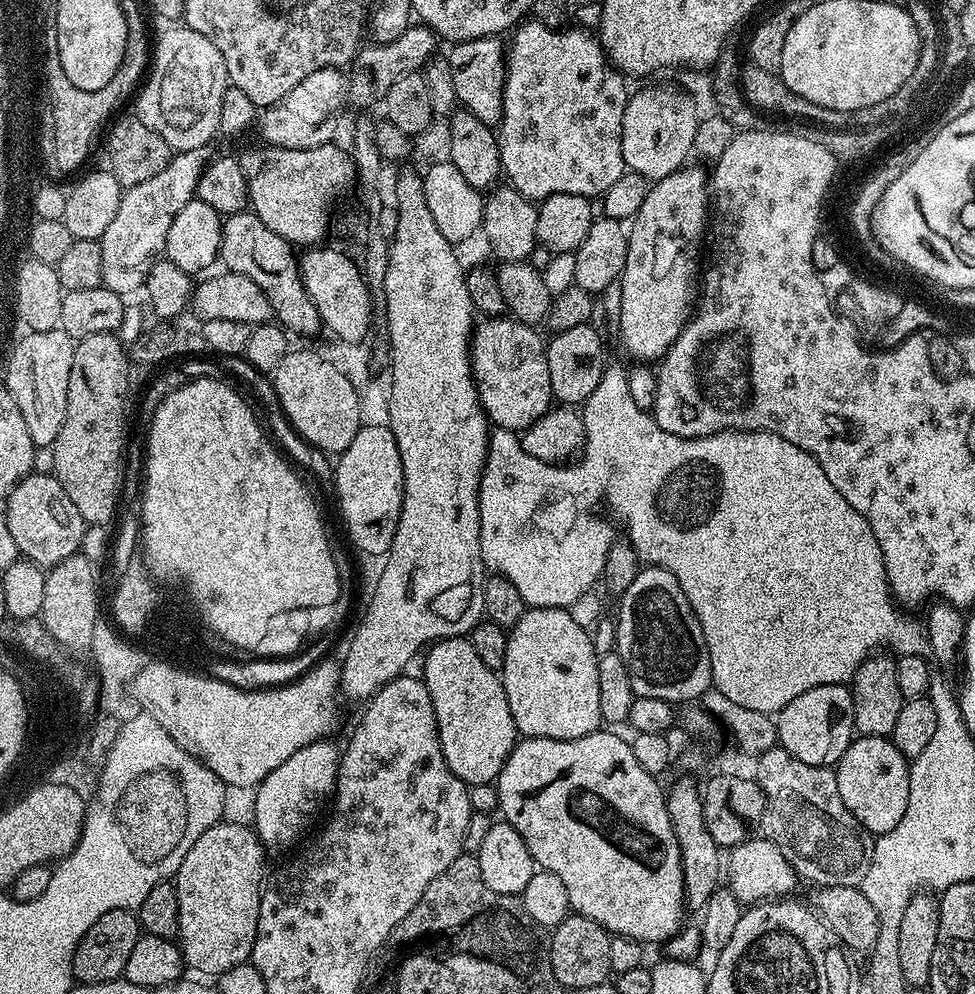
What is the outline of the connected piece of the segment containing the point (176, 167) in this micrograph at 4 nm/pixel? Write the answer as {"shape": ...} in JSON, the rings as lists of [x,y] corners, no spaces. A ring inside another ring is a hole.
{"shape":[[[208,148],[175,153],[154,178],[146,178],[146,182],[138,182],[138,186],[123,189],[118,214],[114,214],[114,222],[106,226],[106,234],[102,234],[98,241],[102,250],[103,287],[125,298],[145,287],[152,261],[164,252],[166,234],[170,234],[174,218],[178,218],[182,206],[196,196],[196,187],[210,160],[208,154]]]}

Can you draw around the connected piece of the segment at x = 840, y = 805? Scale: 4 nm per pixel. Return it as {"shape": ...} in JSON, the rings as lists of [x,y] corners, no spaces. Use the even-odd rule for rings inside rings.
{"shape":[[[775,747],[766,750],[755,761],[754,779],[764,791],[764,824],[768,832],[767,839],[784,849],[792,859],[792,869],[801,881],[809,880],[816,888],[830,886],[857,887],[866,878],[866,870],[870,870],[872,861],[873,837],[846,810],[846,802],[842,802],[842,794],[838,794],[838,778],[831,767],[806,766],[806,762],[798,762],[794,754],[785,748]]]}

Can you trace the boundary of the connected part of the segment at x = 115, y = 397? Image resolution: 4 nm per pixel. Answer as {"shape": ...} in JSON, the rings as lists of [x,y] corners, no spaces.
{"shape":[[[116,332],[90,334],[75,341],[74,362],[70,366],[70,386],[66,386],[66,418],[58,438],[50,446],[56,480],[66,490],[70,502],[82,514],[85,525],[113,519],[116,513],[116,491],[120,488],[120,459],[124,456],[124,399],[128,396],[130,352]]]}

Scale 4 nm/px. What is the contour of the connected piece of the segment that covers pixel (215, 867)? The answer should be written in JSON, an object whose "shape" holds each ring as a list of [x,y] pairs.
{"shape":[[[221,822],[210,826],[198,842],[190,846],[174,877],[180,951],[184,954],[185,965],[191,971],[193,968],[201,972],[204,978],[218,978],[252,955],[260,894],[266,879],[266,849],[255,831],[245,824]]]}

